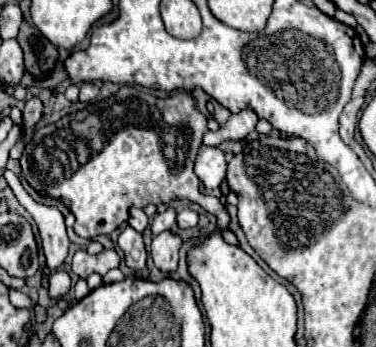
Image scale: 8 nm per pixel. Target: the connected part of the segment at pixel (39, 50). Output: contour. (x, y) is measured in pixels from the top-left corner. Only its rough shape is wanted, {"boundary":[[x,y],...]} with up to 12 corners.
{"boundary":[[24,20],[16,40],[26,70],[44,76],[54,70],[58,50]]}

